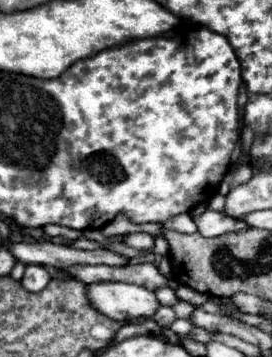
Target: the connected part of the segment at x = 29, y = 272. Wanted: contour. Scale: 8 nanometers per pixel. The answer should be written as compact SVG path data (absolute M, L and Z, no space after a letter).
M27 265L25 269L25 275L21 279L21 285L27 289L27 291L41 291L47 283L49 283L49 273L45 271L43 265Z

